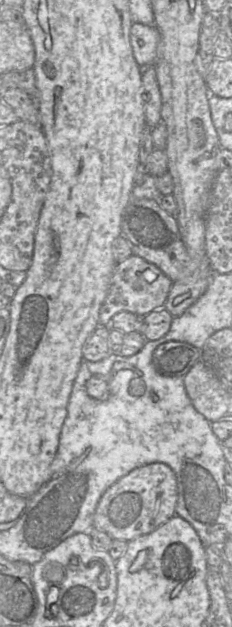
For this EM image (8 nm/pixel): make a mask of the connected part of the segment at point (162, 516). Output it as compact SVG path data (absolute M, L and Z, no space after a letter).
M161 462L150 463L133 469L111 485L101 496L95 510L93 526L106 532L112 539L130 541L153 532L176 514L178 500L177 479L172 468Z

